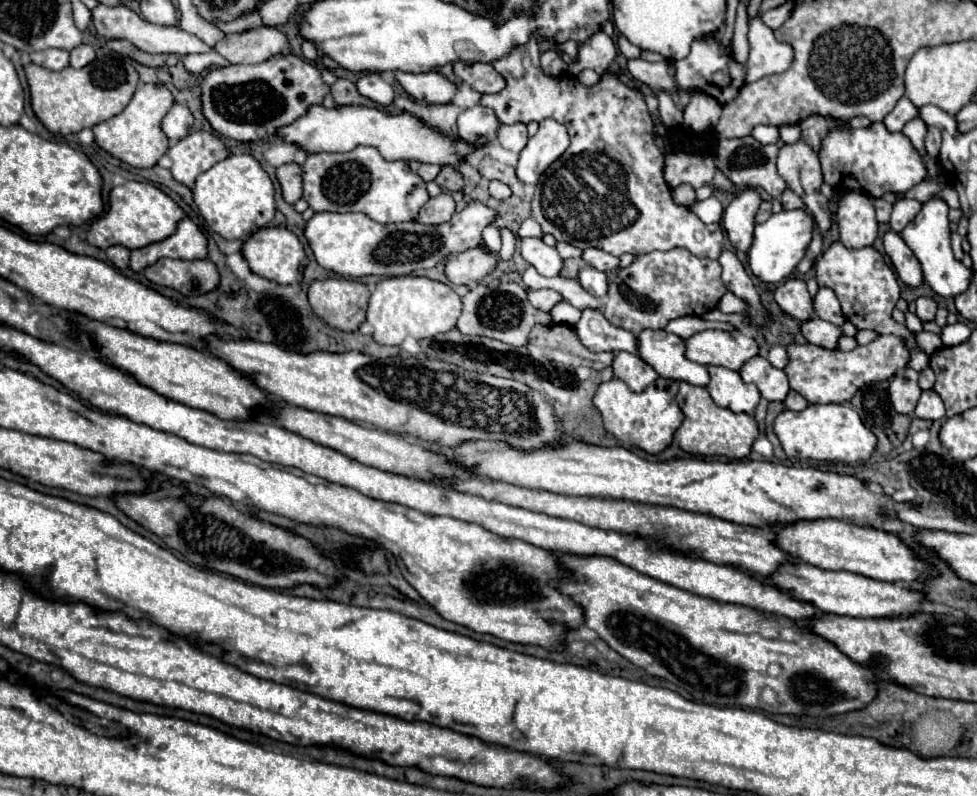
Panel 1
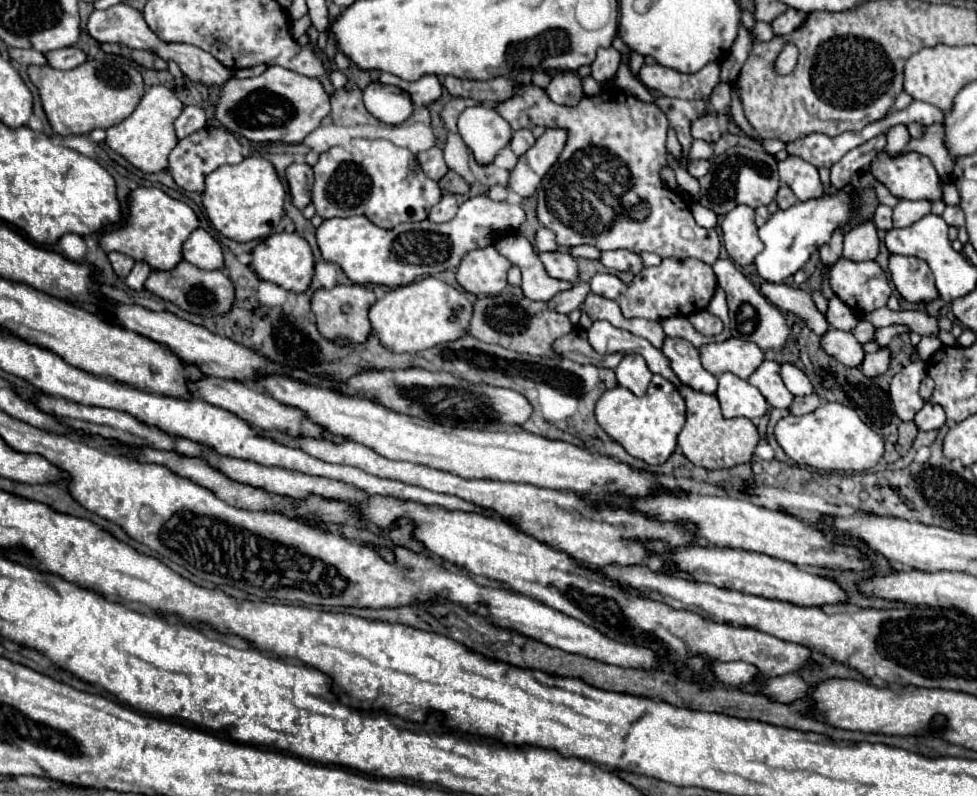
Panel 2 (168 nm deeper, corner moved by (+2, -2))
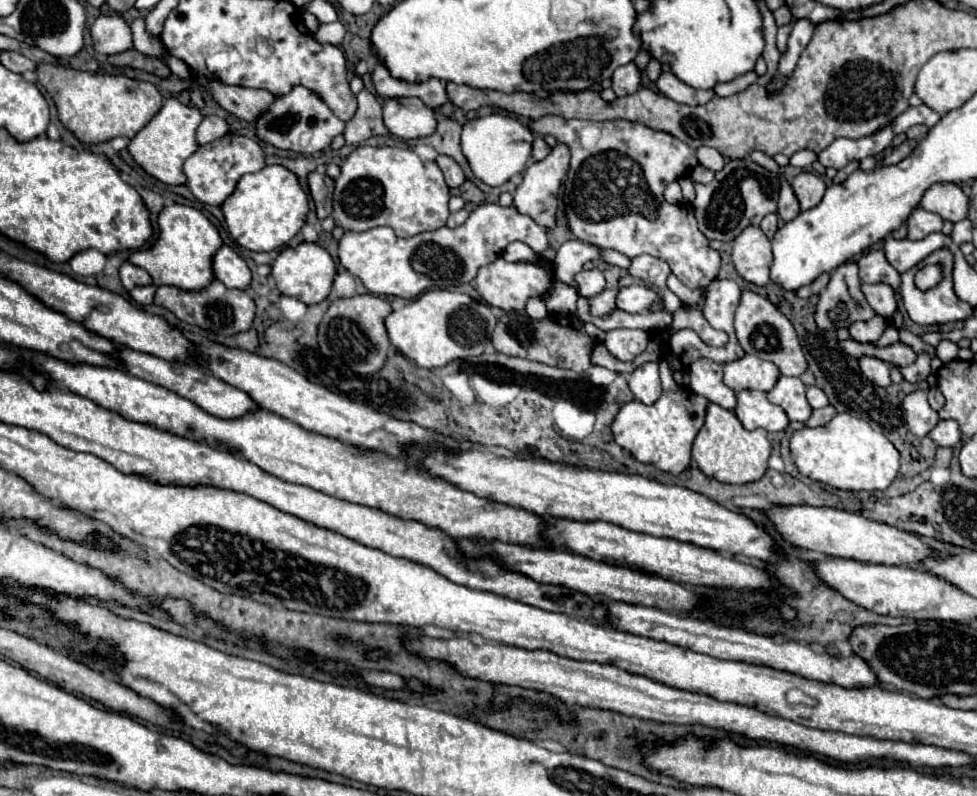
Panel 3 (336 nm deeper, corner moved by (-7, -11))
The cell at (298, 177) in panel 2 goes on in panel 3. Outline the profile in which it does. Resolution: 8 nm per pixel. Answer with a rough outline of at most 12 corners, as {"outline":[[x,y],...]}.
{"outline":[[308,175],[310,195],[316,203],[318,219],[330,215],[324,175]]}

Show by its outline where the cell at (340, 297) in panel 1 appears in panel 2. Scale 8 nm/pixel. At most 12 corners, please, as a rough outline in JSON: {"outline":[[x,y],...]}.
{"outline":[[319,288],[317,330],[337,344],[367,340],[371,288]]}

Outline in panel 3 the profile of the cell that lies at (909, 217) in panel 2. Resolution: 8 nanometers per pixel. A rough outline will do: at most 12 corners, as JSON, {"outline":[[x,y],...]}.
{"outline":[[914,209],[908,219],[908,237],[924,239],[942,231],[942,217]]}

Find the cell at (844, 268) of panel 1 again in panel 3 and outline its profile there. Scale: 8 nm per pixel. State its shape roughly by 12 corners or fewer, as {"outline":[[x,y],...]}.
{"outline":[[864,283],[868,305],[882,317],[892,317],[896,297],[886,283]]}

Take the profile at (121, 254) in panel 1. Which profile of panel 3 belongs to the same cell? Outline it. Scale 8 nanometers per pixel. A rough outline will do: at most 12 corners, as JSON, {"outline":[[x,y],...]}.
{"outline":[[128,261],[120,267],[120,279],[128,291],[136,285],[152,285],[142,267]]}

